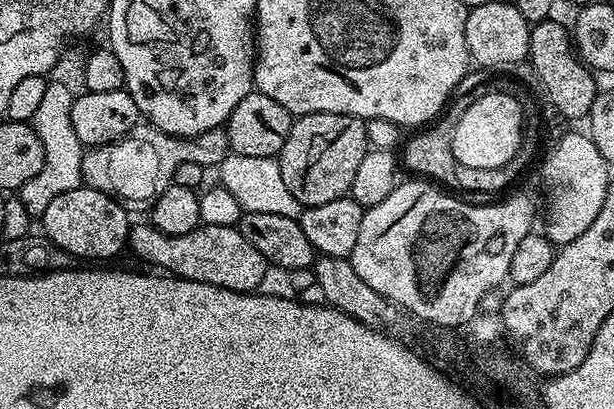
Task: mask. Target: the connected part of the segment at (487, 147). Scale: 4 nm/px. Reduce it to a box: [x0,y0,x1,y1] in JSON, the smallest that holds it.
[452,93,523,169]

